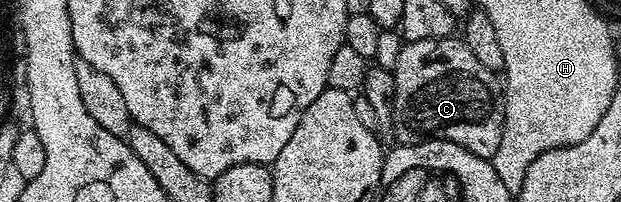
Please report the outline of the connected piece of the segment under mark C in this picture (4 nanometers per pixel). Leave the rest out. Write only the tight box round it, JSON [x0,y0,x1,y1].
[392,37,504,160]

